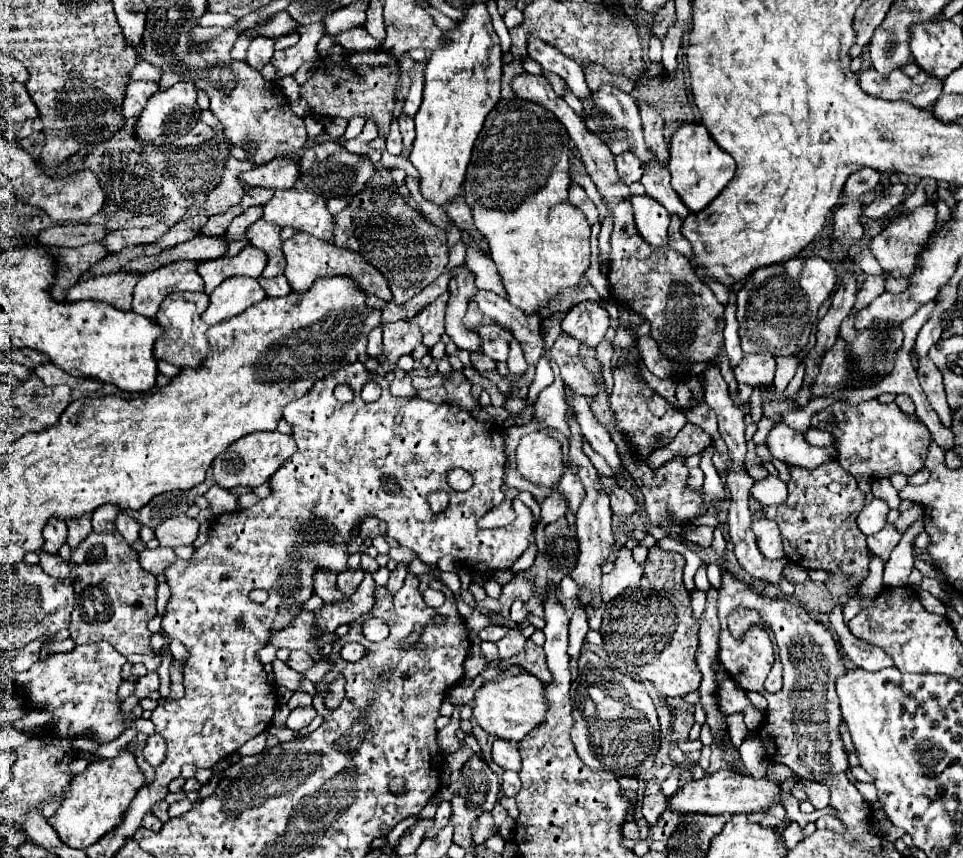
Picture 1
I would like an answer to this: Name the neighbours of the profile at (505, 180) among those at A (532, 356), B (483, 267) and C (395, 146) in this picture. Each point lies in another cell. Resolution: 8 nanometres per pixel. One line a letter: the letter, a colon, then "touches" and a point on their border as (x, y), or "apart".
A: touches (519, 308)
B: touches (499, 276)
C: apart

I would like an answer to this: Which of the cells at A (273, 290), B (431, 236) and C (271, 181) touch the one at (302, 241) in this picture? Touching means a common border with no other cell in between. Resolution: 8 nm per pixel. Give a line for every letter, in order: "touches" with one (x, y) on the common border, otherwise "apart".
A: touches (288, 282)
B: touches (369, 264)
C: apart

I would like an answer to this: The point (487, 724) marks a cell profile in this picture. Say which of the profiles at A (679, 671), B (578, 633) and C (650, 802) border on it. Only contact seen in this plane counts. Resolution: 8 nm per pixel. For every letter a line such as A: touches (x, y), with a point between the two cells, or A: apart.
A: apart
B: apart
C: apart

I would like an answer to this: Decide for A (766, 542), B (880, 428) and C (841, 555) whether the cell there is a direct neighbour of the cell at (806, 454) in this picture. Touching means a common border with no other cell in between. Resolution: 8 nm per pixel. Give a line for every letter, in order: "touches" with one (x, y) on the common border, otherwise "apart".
A: apart
B: touches (835, 452)
C: touches (812, 468)

